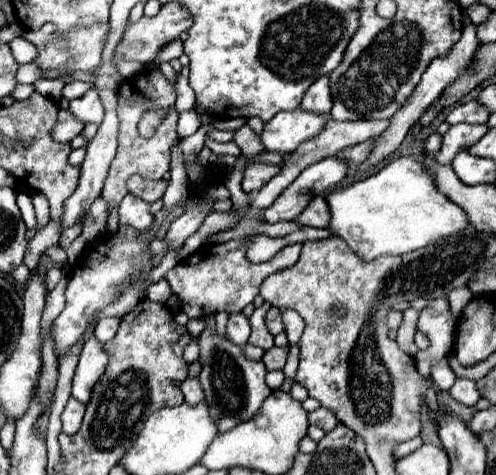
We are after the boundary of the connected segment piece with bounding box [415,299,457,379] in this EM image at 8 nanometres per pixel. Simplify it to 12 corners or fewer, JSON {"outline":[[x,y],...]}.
{"outline":[[429,301],[417,329],[431,341],[415,355],[427,379],[431,365],[453,347],[457,319],[449,301]]}

